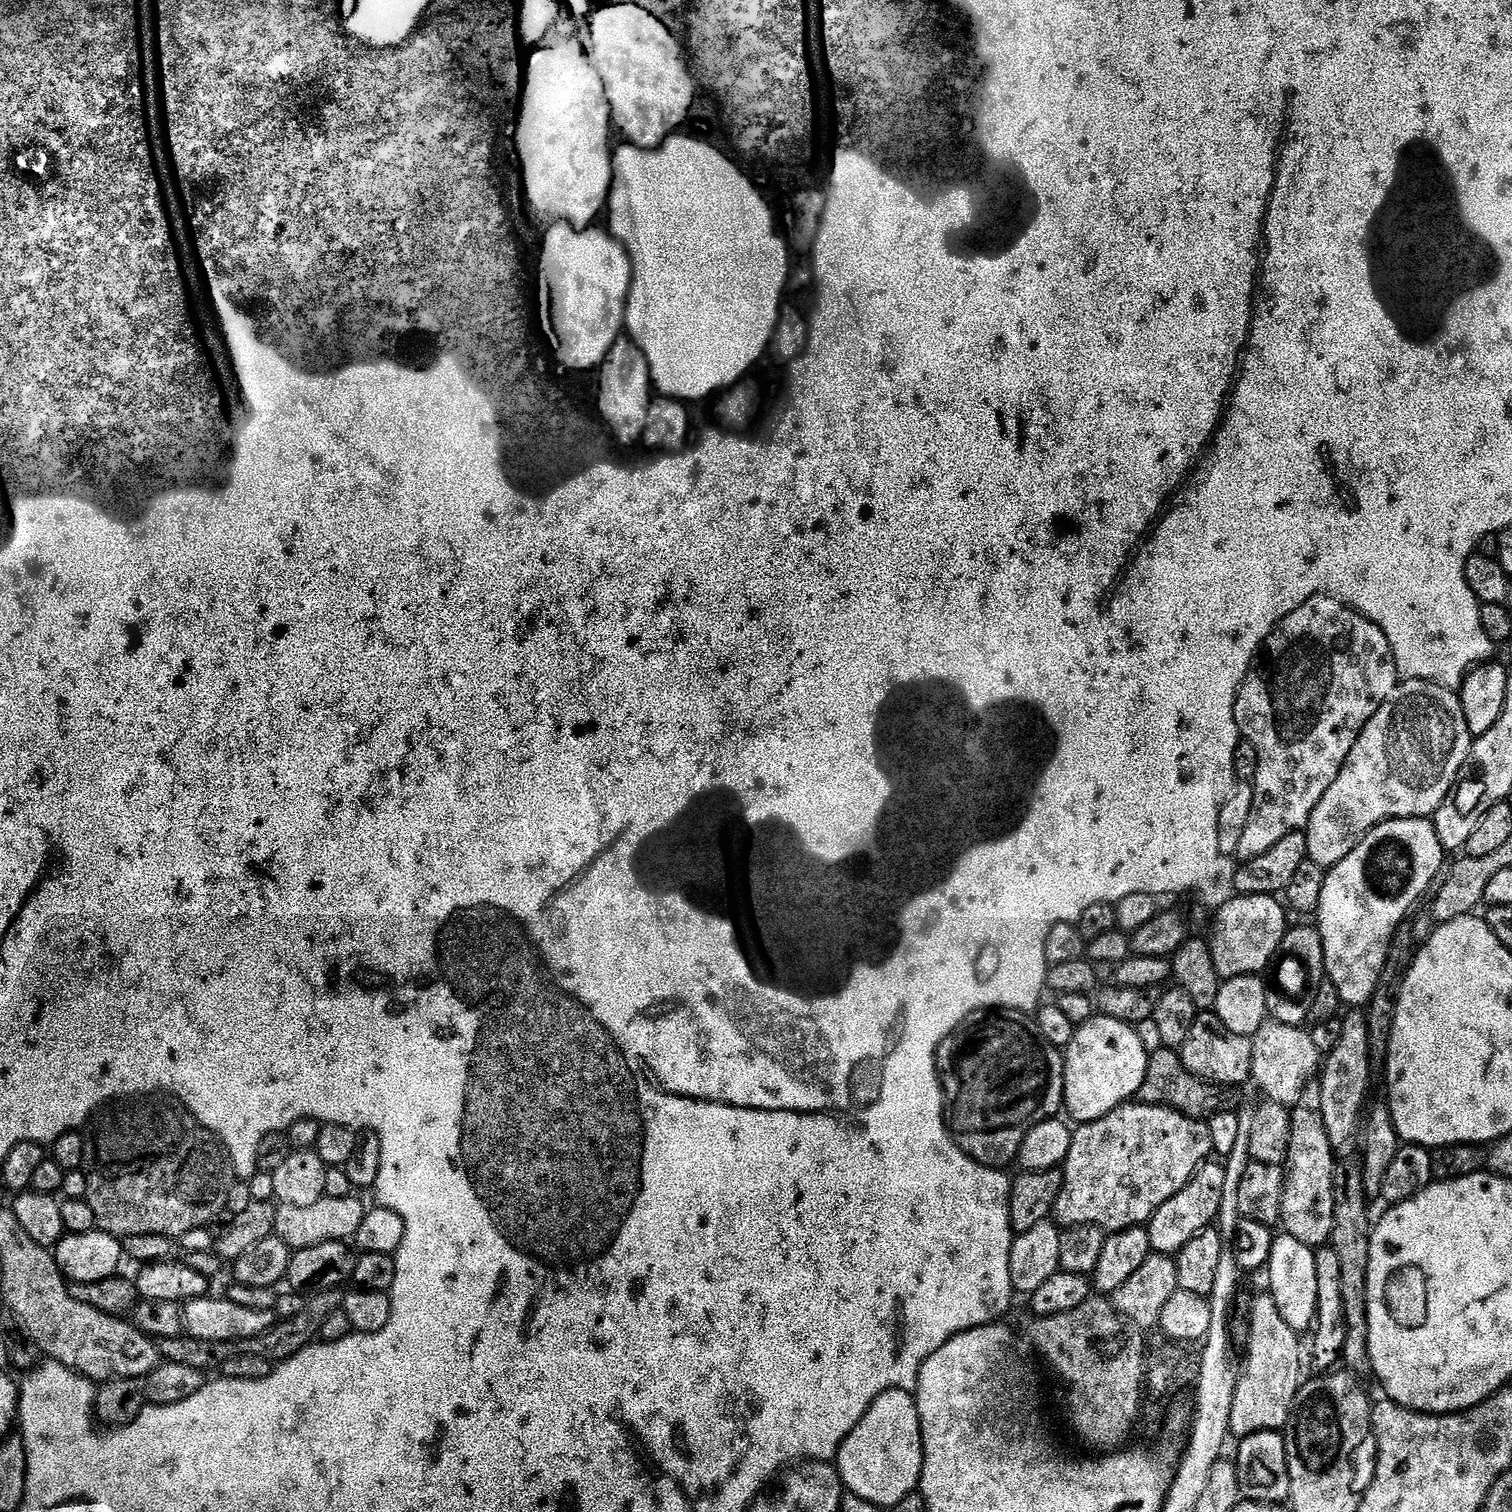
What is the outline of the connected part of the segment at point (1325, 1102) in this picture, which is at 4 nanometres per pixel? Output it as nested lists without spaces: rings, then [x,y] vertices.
[[[1352,1010],[1349,1013],[1344,1020],[1344,1029],[1340,1032],[1340,1041],[1337,1042],[1336,1049],[1329,1056],[1327,1053],[1323,1061],[1324,1082],[1320,1086],[1320,1105],[1318,1105],[1322,1127],[1328,1134],[1328,1147],[1337,1157],[1352,1156],[1355,1152],[1357,1155],[1362,1117],[1366,1112],[1364,1099],[1368,1096],[1368,1087],[1373,1087],[1374,1084],[1370,1074],[1370,1034],[1365,1013],[1360,1010]]]

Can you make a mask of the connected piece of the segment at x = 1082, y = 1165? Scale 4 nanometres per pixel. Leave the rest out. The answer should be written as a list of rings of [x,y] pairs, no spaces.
[[[1129,1102],[1089,1124],[1080,1124],[1073,1131],[1070,1154],[1062,1165],[1064,1185],[1070,1190],[1098,1188],[1098,1208],[1102,1208],[1100,1220],[1104,1222],[1105,1233],[1147,1225],[1160,1207],[1191,1183],[1196,1173],[1213,1155],[1212,1135],[1208,1124],[1200,1120],[1203,1119],[1193,1118],[1171,1106]]]

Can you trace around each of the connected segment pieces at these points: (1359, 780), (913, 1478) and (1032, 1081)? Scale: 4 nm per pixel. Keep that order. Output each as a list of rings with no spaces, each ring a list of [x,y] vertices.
[[[1430,683],[1417,688],[1420,688],[1417,692],[1404,697],[1401,695],[1391,707],[1385,706],[1378,714],[1374,714],[1358,738],[1350,758],[1344,763],[1344,769],[1338,774],[1334,786],[1326,790],[1322,802],[1318,802],[1313,810],[1306,829],[1308,860],[1322,869],[1333,868],[1342,862],[1342,858],[1349,856],[1361,840],[1384,821],[1435,817],[1444,799],[1448,800],[1453,795],[1462,776],[1460,771],[1464,763],[1469,763],[1474,741],[1464,717],[1464,707],[1460,705],[1459,695],[1451,688]]]
[[[892,1388],[889,1392],[882,1393],[860,1419],[858,1426],[842,1442],[834,1457],[834,1467],[840,1474],[841,1485],[851,1495],[876,1504],[882,1510],[895,1509],[907,1496],[913,1495],[917,1491],[920,1476],[924,1473],[924,1435],[915,1395],[902,1388]]]
[[[1016,1014],[981,1015],[944,1040],[938,1053],[940,1082],[944,1085],[946,1104],[950,1109],[950,1131],[956,1145],[971,1160],[977,1160],[987,1168],[1004,1170],[1007,1164],[1015,1165],[1022,1142],[1030,1130],[1044,1120],[1059,1117],[1064,1108],[1064,1056],[1061,1049],[1053,1048],[1033,1025],[1031,1028],[1024,1020],[1027,1019]]]

